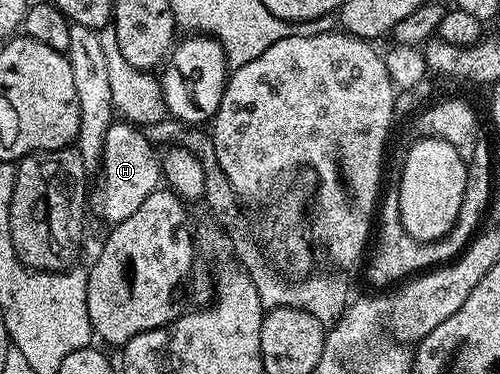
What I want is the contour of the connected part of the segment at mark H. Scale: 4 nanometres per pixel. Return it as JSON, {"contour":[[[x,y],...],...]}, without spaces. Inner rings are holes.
{"contour":[[[113,121],[104,137],[104,151],[100,157],[98,173],[100,187],[95,187],[96,214],[105,218],[108,224],[126,220],[139,206],[146,201],[146,196],[153,194],[162,182],[162,162],[156,158],[156,150],[141,127],[127,121]]]}

